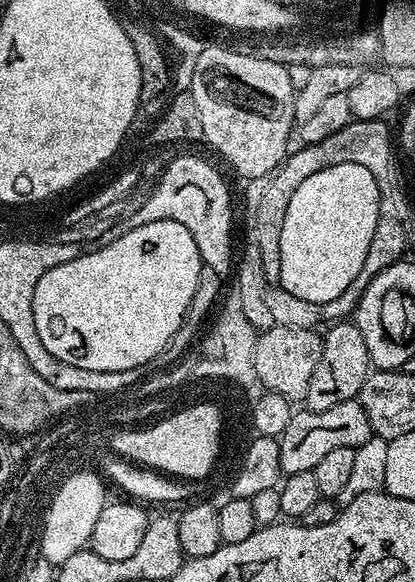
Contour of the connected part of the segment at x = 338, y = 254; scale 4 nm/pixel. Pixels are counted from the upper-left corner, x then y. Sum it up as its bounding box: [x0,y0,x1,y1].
[279,165,378,305]

